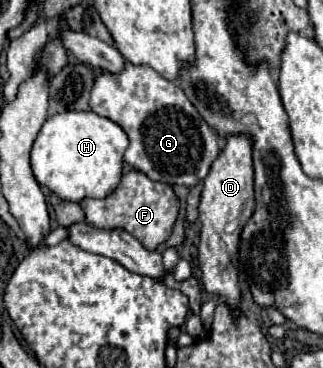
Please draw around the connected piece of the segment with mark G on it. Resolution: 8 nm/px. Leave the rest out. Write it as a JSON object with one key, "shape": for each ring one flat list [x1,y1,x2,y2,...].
{"shape":[[127,61,123,71,117,73,117,75,103,71,101,75,95,77,89,105,91,105,91,111,95,111,101,117,107,117,107,119,115,121,127,133,131,145,125,151,125,161,131,167,143,171,153,181,193,187,193,185,197,185,199,181,205,179,205,175,209,173,211,163,219,155,219,145,217,145,215,131,201,119,197,109,185,97,179,83,157,75,151,67,137,67,137,65]]}

